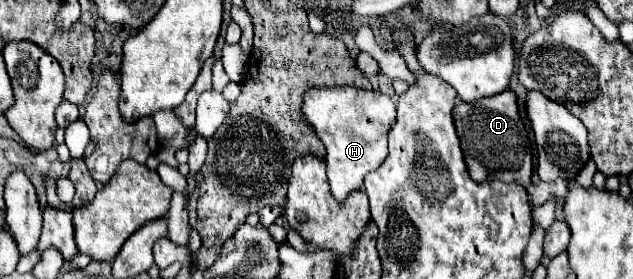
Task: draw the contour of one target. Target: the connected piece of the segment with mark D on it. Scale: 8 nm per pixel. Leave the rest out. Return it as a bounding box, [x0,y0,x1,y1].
[453,90,533,188]

